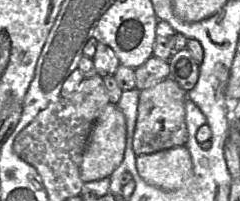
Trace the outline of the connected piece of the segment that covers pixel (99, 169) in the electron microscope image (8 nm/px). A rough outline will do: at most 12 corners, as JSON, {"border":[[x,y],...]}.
{"border":[[108,103],[81,162],[84,183],[109,177],[123,160],[126,120]]}

